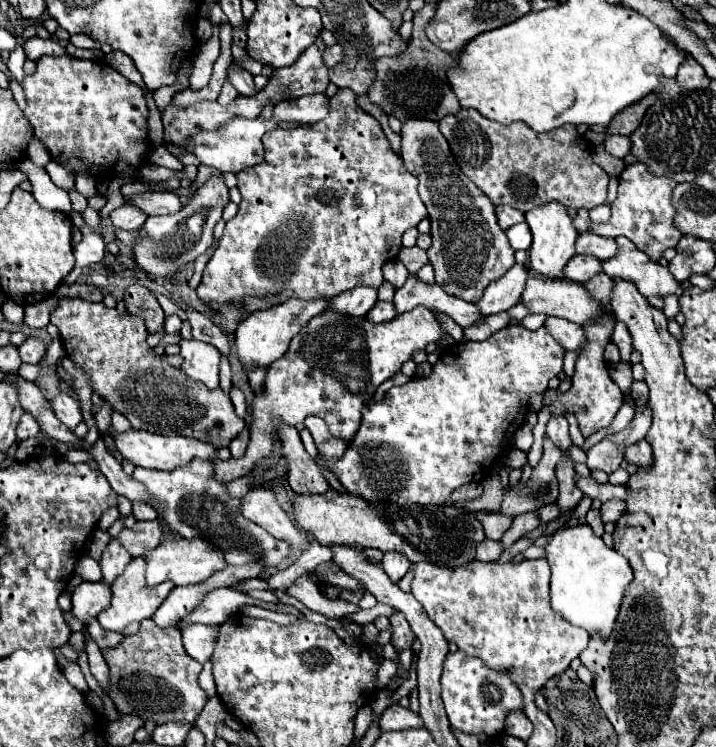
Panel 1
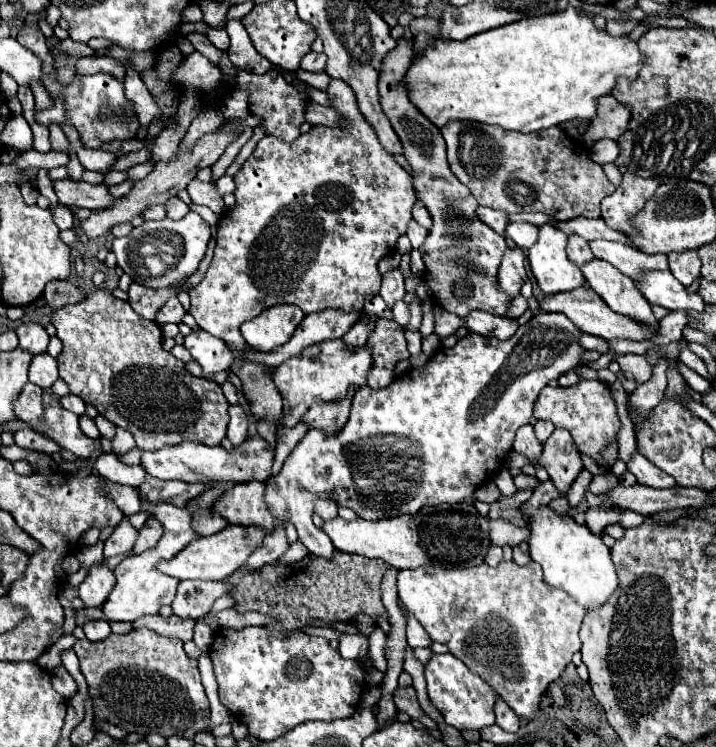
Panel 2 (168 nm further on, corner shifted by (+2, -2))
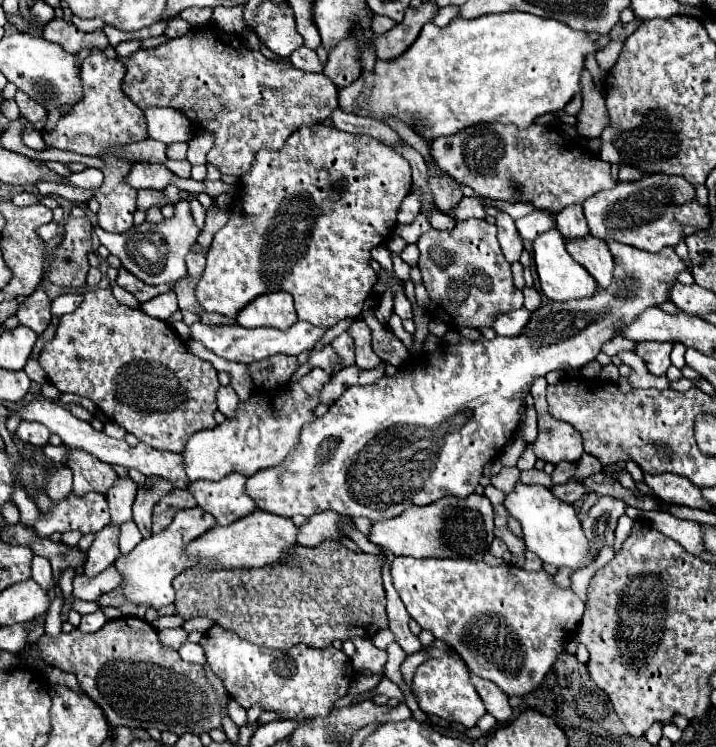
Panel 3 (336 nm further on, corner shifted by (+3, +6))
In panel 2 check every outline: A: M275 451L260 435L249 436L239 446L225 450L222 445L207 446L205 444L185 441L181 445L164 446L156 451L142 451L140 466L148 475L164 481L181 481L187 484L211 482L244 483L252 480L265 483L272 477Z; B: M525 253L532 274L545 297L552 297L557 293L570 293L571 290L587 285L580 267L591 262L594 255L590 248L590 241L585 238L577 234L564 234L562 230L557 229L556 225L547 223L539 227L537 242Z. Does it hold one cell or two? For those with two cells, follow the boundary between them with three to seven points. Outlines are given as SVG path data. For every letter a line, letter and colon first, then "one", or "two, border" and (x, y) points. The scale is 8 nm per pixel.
A: one
B: two, border (568, 235), (565, 245), (566, 255), (579, 267)

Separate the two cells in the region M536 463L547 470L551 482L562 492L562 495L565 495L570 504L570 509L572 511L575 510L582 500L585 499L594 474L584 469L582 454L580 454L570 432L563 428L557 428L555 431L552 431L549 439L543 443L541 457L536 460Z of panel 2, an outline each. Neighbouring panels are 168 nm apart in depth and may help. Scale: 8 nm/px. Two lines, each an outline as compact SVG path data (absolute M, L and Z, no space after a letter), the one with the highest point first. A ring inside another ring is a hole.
M557 428L543 443L541 457L536 463L547 470L551 482L564 495L577 479L577 475L584 470L582 454L569 431Z
M581 470L577 475L575 483L564 494L570 504L570 509L573 511L585 499L587 491L589 491L590 483L592 482L594 474L589 470Z

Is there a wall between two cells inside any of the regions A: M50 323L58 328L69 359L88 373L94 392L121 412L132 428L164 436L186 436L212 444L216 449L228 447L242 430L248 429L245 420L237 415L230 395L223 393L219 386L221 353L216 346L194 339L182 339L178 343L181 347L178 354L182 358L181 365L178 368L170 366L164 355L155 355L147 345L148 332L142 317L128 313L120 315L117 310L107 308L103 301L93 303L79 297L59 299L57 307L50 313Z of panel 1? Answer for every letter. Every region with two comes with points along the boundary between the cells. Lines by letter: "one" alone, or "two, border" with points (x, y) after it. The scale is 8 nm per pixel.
A: two, border (179, 367), (189, 378), (198, 380), (209, 389), (214, 390), (220, 387)

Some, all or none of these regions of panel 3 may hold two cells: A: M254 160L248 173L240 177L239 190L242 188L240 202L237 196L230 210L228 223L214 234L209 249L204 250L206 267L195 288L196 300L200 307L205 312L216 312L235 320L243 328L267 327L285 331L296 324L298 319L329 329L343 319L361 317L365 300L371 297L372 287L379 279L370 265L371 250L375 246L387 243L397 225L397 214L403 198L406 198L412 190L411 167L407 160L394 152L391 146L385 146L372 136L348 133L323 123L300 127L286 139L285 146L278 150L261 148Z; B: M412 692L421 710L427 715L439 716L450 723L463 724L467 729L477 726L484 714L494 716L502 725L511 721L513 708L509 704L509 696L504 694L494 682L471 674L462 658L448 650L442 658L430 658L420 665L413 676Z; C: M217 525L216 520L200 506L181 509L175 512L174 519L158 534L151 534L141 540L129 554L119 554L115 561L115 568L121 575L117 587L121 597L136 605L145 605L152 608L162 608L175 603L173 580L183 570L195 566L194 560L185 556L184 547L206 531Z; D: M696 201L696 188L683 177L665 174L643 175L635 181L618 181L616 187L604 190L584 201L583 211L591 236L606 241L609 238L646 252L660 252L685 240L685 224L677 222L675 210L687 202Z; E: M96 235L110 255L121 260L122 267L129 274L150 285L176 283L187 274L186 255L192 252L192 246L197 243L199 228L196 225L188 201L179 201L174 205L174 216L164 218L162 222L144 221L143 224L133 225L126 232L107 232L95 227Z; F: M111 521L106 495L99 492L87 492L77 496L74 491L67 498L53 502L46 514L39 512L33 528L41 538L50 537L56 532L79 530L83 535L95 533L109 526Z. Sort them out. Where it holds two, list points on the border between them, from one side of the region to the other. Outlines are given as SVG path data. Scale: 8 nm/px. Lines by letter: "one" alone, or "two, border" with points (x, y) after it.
A: two, border (299, 318), (291, 296), (286, 291), (278, 290), (256, 297), (237, 314), (235, 320)
B: two, border (471, 674), (471, 684), (487, 712)
C: one
D: one
E: one
F: one

